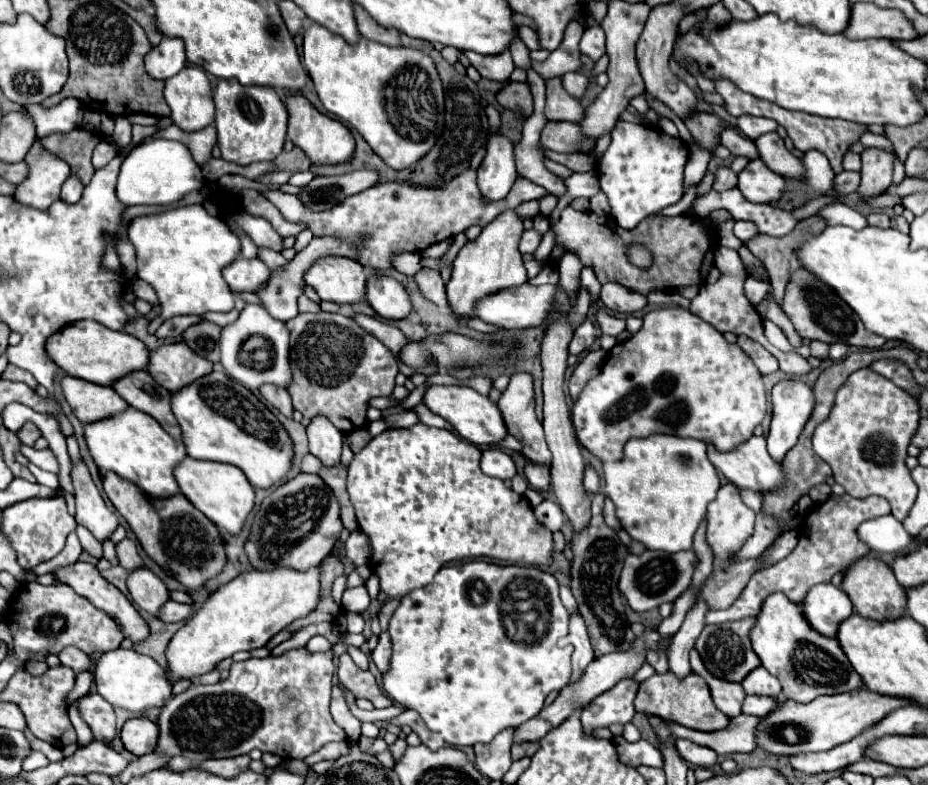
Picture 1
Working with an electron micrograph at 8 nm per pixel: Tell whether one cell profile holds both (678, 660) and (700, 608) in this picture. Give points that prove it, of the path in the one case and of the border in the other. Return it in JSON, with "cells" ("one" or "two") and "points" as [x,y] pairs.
{"cells":"one","points":[[690,634]]}

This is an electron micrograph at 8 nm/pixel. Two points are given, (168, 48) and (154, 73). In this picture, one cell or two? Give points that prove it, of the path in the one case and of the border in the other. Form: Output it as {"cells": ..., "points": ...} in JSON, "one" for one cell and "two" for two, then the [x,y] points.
{"cells":"one","points":[[166,61]]}

